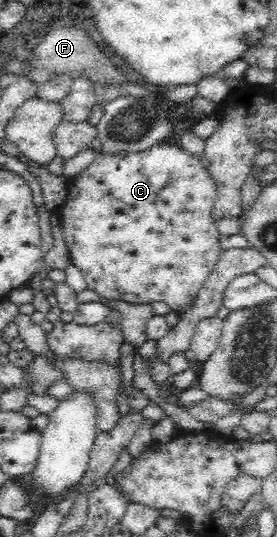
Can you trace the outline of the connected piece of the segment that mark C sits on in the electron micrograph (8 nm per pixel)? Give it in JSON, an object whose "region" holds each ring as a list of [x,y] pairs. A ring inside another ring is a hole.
{"region":[[[166,144],[152,146],[143,152],[124,153],[118,152],[114,155],[101,153],[80,175],[72,178],[68,184],[68,198],[66,202],[58,208],[57,213],[64,233],[64,243],[68,249],[69,263],[74,265],[86,279],[90,290],[107,299],[122,300],[130,304],[140,304],[142,302],[166,302],[169,309],[182,314],[184,310],[190,308],[196,294],[202,289],[203,283],[216,267],[221,248],[218,243],[220,235],[216,224],[211,216],[213,205],[216,203],[217,193],[215,181],[211,174],[207,172],[202,161],[188,152],[185,152],[178,145],[168,146]]]}

